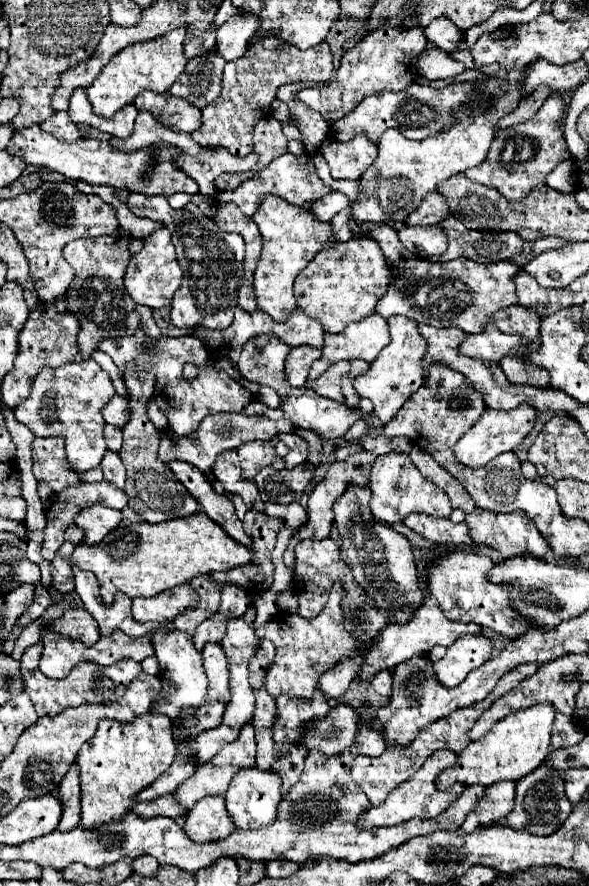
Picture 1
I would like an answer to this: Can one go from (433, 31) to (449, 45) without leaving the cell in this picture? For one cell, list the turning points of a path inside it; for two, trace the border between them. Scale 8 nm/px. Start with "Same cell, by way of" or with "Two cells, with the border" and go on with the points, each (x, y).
Same cell, by way of (447, 44)

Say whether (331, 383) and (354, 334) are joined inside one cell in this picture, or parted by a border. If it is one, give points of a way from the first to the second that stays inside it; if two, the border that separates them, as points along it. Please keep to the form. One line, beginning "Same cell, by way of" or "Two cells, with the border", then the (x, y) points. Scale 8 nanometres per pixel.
Two cells, with the border (311, 385), (324, 376), (325, 371), (333, 365), (344, 360), (349, 362)

